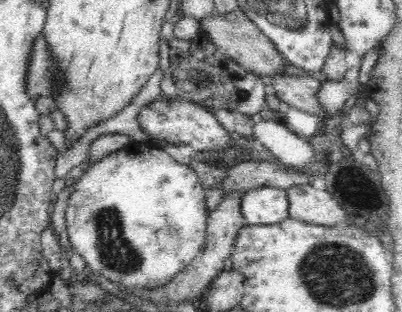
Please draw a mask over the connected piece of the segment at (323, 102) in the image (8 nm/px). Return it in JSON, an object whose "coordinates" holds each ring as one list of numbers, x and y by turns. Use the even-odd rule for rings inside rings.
{"coordinates":[[360,64,348,68,346,75,338,81,326,80,320,84,317,98,320,102,321,109,327,113,324,119,332,117,336,113,339,113,344,107,344,103,356,95,359,100,364,97,364,87,360,86,358,82,358,72,360,69]]}

